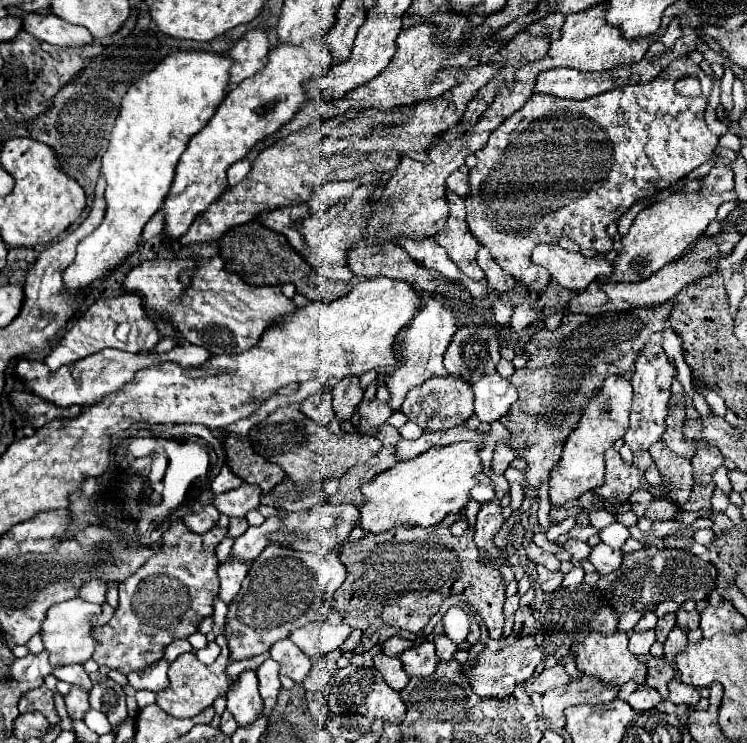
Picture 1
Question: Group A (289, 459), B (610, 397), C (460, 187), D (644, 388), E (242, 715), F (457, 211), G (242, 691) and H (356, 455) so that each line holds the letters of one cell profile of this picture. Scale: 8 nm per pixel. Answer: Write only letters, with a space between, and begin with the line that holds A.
A H
B
C
D
E G
F

